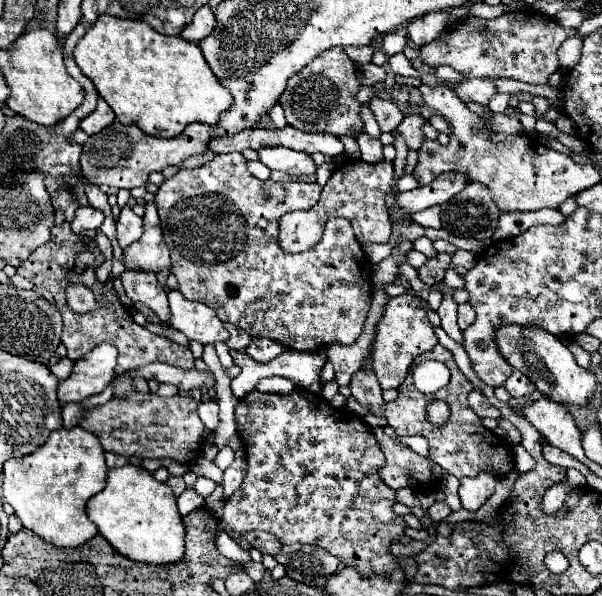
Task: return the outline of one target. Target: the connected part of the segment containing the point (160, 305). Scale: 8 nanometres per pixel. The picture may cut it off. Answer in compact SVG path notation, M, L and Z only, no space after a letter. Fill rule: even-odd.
M124 269L124 273L120 275L122 285L126 295L134 301L134 303L144 303L146 307L150 307L162 321L168 321L168 293L166 289L158 283L156 273L150 275L150 271L130 271Z

